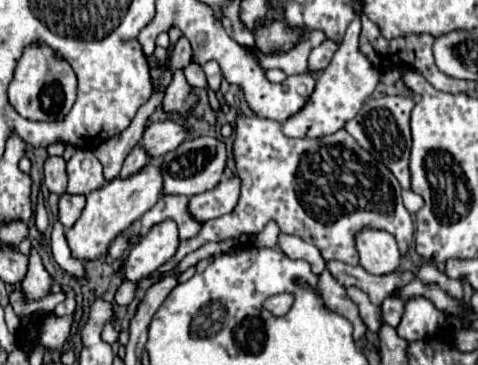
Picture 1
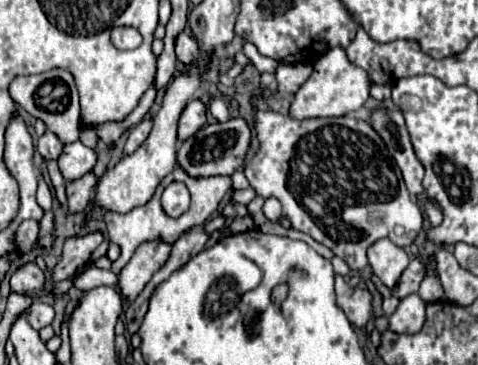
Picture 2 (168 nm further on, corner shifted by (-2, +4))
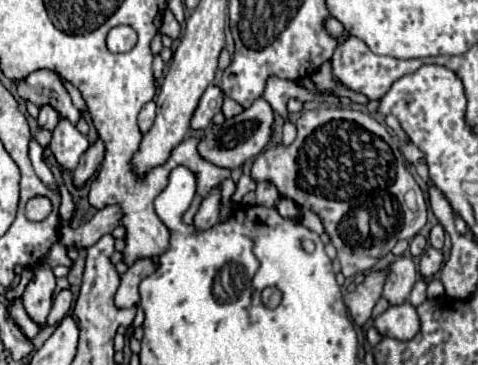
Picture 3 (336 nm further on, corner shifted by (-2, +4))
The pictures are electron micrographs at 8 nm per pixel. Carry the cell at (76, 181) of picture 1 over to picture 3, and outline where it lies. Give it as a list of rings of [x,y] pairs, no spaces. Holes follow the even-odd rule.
[[[60,119],[58,127],[54,129],[50,149],[62,171],[74,171],[88,147],[88,139],[70,121]]]

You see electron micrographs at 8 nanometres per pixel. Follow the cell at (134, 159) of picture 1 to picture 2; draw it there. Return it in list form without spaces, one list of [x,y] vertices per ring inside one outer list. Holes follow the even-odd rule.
[[[142,119],[138,125],[134,125],[130,129],[130,133],[128,133],[128,139],[126,139],[126,145],[124,145],[124,153],[126,155],[134,153],[144,143],[144,139],[150,135],[150,131],[152,131],[152,121],[150,119]]]

